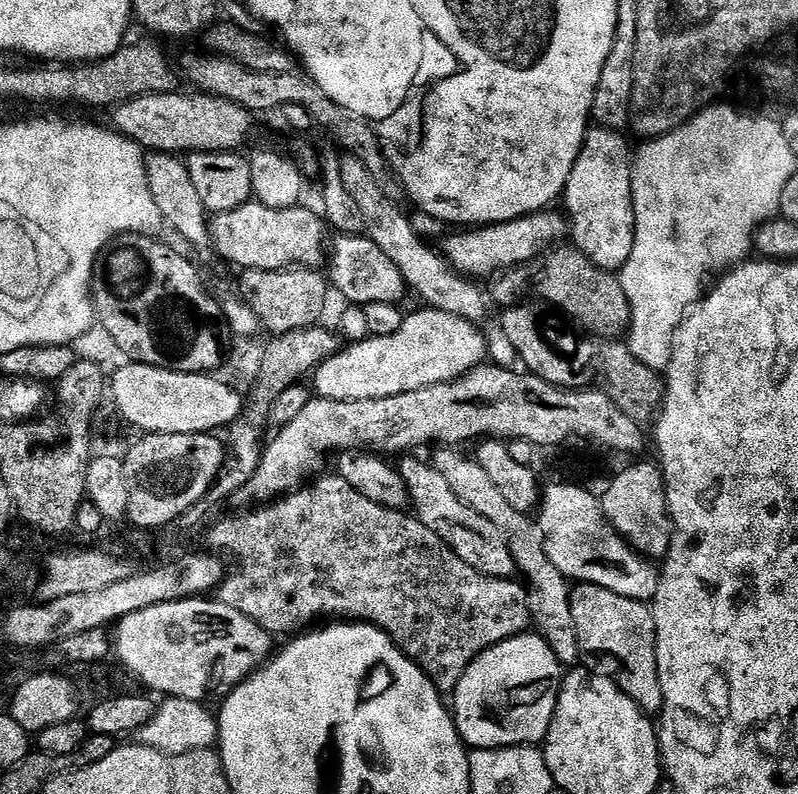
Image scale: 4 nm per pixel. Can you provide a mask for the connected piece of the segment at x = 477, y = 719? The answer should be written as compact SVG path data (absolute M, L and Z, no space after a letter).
M539 634L503 640L486 650L462 674L454 699L460 739L469 749L539 745L550 730L562 683L562 665Z

